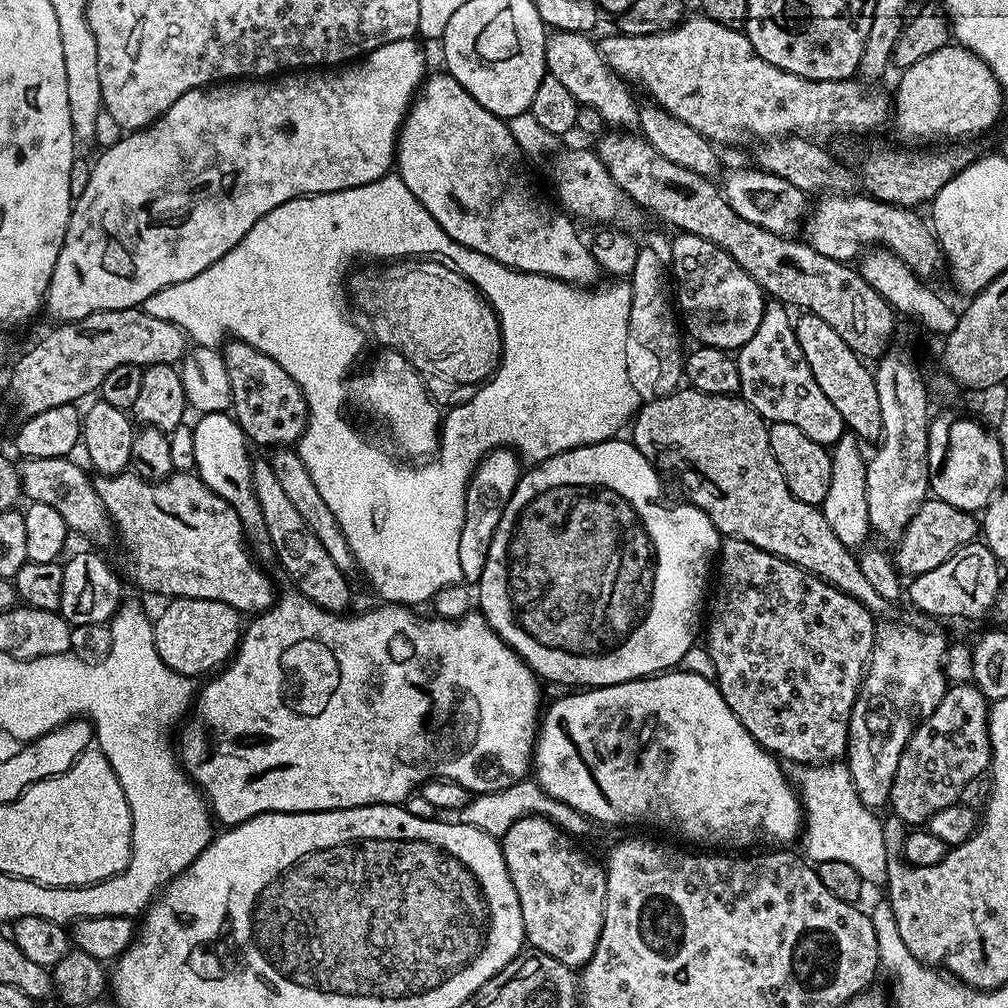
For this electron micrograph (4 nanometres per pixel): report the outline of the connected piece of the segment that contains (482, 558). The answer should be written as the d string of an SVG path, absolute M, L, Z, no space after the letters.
M496 448L488 452L480 461L475 474L472 475L467 488L467 496L464 499L463 526L458 544L458 565L462 569L461 579L465 583L467 581L472 584L479 583L482 570L485 569L494 531L498 528L502 514L513 496L521 475L522 462L515 451L509 448Z

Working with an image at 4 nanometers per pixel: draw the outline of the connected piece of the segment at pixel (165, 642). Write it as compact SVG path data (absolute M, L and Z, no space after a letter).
M173 597L169 604L153 621L155 649L162 662L170 669L183 676L199 678L200 675L215 671L220 665L227 663L235 655L239 647L240 638L244 628L242 614L236 608L218 602L217 599L190 599L186 597Z

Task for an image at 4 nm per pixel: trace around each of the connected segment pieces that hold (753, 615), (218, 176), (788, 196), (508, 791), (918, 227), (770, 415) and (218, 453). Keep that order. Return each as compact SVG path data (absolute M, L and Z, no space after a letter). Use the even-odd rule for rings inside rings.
M728 538L721 543L718 553L718 576L719 572L720 581L717 584L715 581L714 584L716 597L713 600L711 597L710 611L706 616L706 636L708 632L708 656L712 659L713 670L716 671L714 684L719 694L730 706L732 715L755 738L756 743L763 746L765 752L777 758L785 756L786 759L793 760L793 765L831 764L839 761L848 751L851 708L854 706L861 684L864 683L868 660L871 658L871 648L874 646L877 621L872 612L866 610L866 606L862 606L862 602L842 594L842 590L830 586L825 580L819 580L814 574L745 540Z
M416 38L386 42L386 46L378 46L378 50L368 53L351 66L332 66L327 70L292 70L275 78L240 78L235 82L195 88L182 94L182 98L178 98L178 102L174 102L170 110L162 113L159 120L149 124L147 128L138 128L121 135L114 146L103 149L99 153L101 156L91 161L90 183L80 196L73 199L64 245L60 248L54 274L48 283L46 312L53 316L53 321L67 322L81 320L99 312L141 307L146 298L150 298L150 294L171 284L186 282L194 278L194 274L202 274L202 270L218 262L218 258L222 258L238 244L250 230L250 226L254 226L258 218L274 210L274 206L282 206L282 202L290 202L299 196L314 196L321 192L337 192L362 186L389 175L396 154L396 138L426 76L423 46L425 47Z
M756 166L751 167L732 168L728 173L723 173L722 191L726 202L746 222L779 236L795 237L796 219L800 215L801 219L809 211L809 197L798 186L794 186L794 182L786 182L786 178L778 174L770 174Z
M525 778L502 791L477 793L469 799L467 806L457 811L456 818L459 823L474 826L475 829L480 829L497 838L503 838L507 830L510 830L510 826L523 816L544 816L556 824L561 831L566 832L568 828L572 828L576 836L584 836L595 830L595 823L587 816L574 810L572 806L557 802L533 779ZM552 807L556 808L552 809Z
M867 194L852 195L825 195L821 199L824 201L807 213L806 242L811 248L818 250L818 254L826 254L826 258L852 262L852 259L855 261L865 250L879 246L902 258L902 262L906 262L906 266L910 266L910 270L914 270L918 277L929 278L928 276L934 275L942 268L942 253L940 244L936 241L936 233L930 227L929 221L919 216L919 211L903 208L901 204L887 204L881 200L874 200Z
M779 302L765 303L761 325L754 332L754 336L735 353L734 359L738 366L738 378L740 379L739 395L755 412L763 416L765 421L774 424L790 422L790 426L798 426L798 430L802 430L802 434L814 438L814 442L825 446L837 444L840 437L846 432L842 414L838 414L838 410L834 410L830 398L826 398L826 394L822 394L818 382L814 382L814 374L810 374L810 366L798 346L793 317L788 317L788 312L789 309Z
M205 412L199 417L197 424L191 425L194 434L194 458L197 476L214 494L218 494L238 514L244 524L244 535L249 545L255 546L255 555L261 561L272 560L274 553L270 544L270 534L266 530L266 522L262 518L262 510L258 506L258 498L252 489L252 462L248 456L250 441L245 436L242 426L236 421L235 415L228 412Z

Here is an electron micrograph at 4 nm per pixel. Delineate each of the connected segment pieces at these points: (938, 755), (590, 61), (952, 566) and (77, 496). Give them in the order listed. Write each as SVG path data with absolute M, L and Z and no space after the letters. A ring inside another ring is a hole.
M971 683L951 685L934 714L908 739L891 784L889 809L908 826L927 823L932 815L955 805L964 788L991 767L987 726L988 701Z
M553 31L547 37L544 46L544 67L547 75L558 78L558 82L562 82L562 86L566 86L566 90L570 90L570 94L574 94L577 104L594 106L594 110L598 110L598 114L602 114L605 125L611 126L616 130L639 129L640 108L631 94L628 93L629 85L606 63L603 54L600 53L597 41L595 39L592 41L592 39L591 35L583 32Z
M973 542L959 548L953 556L946 558L942 566L934 566L934 570L926 570L926 574L911 577L906 588L907 599L912 599L912 604L920 612L932 616L928 618L938 618L934 616L961 616L964 620L976 620L979 616L991 613L996 606L996 597L1002 591L1000 585L1000 571L1002 565L994 558L994 554L983 542Z
M67 456L25 459L24 464L19 465L21 493L31 503L58 510L73 533L81 532L84 536L97 536L104 540L114 532L110 517L104 509L102 498L96 493L93 477L88 477L74 461Z

